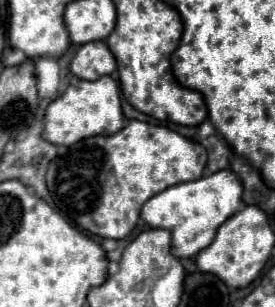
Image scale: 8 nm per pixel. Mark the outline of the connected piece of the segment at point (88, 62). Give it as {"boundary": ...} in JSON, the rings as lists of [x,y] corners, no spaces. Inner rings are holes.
{"boundary":[[[92,41],[76,51],[70,71],[80,79],[96,81],[102,75],[112,75],[116,71],[116,59],[104,41]]]}

